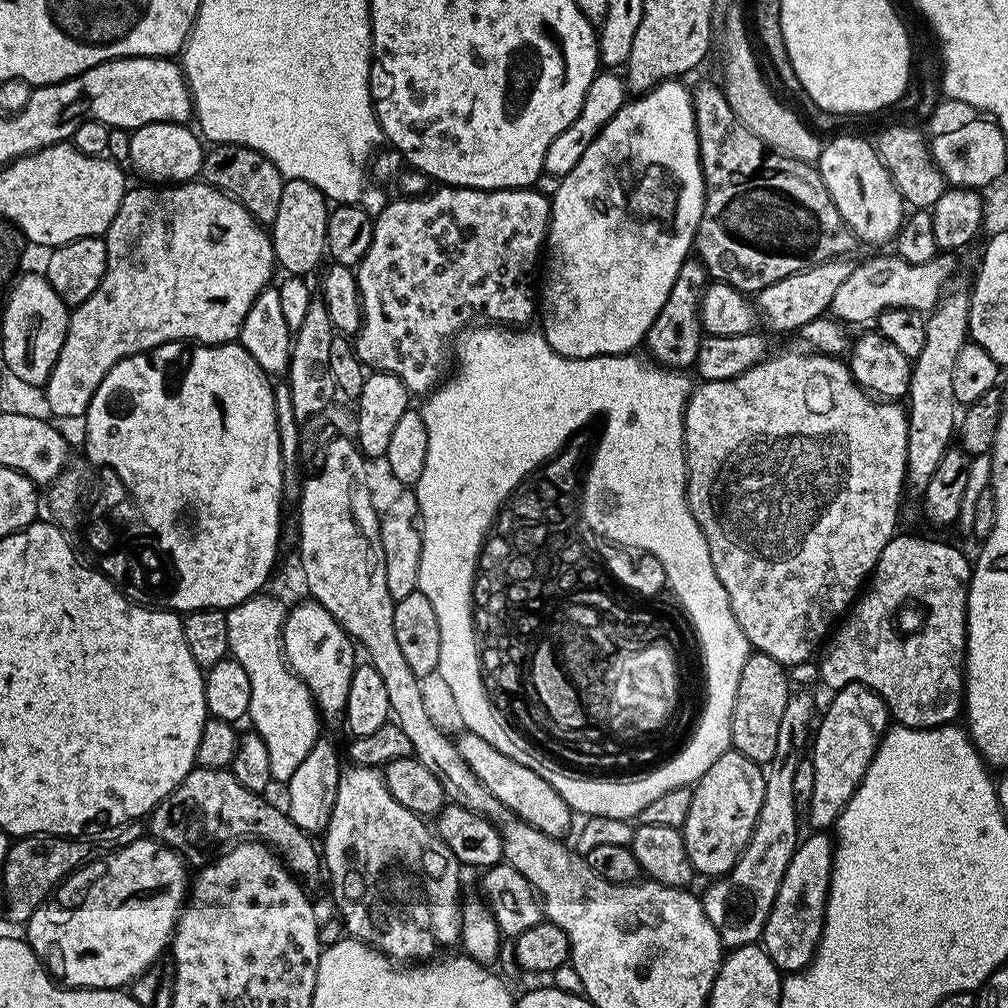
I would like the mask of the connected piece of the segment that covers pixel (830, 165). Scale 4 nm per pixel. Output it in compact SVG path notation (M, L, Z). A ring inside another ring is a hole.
M836 136L832 141L825 143L821 150L818 167L823 173L826 189L829 190L830 198L836 207L835 215L843 223L847 224L848 231L854 237L865 240L868 244L884 244L895 241L904 225L906 215L906 203L902 193L892 180L890 172L882 162L880 153L871 143L868 144L860 136Z

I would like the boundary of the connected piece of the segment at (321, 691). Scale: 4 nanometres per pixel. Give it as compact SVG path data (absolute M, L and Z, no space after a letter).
M304 598L301 604L291 605L284 617L284 658L293 674L310 690L312 700L323 719L340 720L350 694L350 678L358 667L354 641L348 631L321 604Z

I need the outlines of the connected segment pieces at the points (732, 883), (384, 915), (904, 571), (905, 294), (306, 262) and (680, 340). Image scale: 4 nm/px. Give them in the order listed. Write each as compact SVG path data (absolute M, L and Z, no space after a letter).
M800 692L797 696L795 693L789 699L782 726L778 730L778 750L774 758L766 764L764 801L752 831L752 839L745 846L736 865L727 874L709 883L712 885L709 886L708 893L703 893L702 903L706 918L729 949L740 948L743 944L755 944L763 937L770 906L774 906L774 898L786 874L786 866L790 866L790 858L796 852L798 801L794 794L794 774L802 763L801 757L796 757L796 732L806 731L808 723L810 728L813 723L812 711L815 708L816 704L808 692Z
M348 766L341 771L334 814L330 814L330 822L322 836L324 839L324 844L322 840L322 864L326 869L326 876L332 879L333 894L341 900L340 916L344 919L345 930L356 939L356 942L376 949L396 962L427 961L429 958L435 957L441 950L451 949L448 947L460 940L460 917L462 915L460 871L462 871L462 865L450 850L450 846L446 846L446 842L442 842L435 831L429 825L427 828L424 824L427 823L421 817L417 816L415 812L406 810L406 806L402 806L392 797L392 792L388 789L388 782L384 779L380 768Z
M893 536L882 550L862 595L823 645L819 657L821 682L828 690L844 688L847 684L865 684L886 702L891 719L905 728L943 728L951 725L955 721L952 719L961 715L964 703L968 581L972 579L972 570L970 560L952 544L927 540L924 536Z
M895 254L872 256L869 260L862 261L861 264L857 263L852 269L850 278L846 278L846 282L842 282L842 286L838 286L838 294L834 294L832 299L831 315L837 321L851 326L851 324L864 324L867 320L875 321L889 308L913 308L914 311L928 314L932 312L946 292L944 283L951 278L952 271L956 268L955 258L956 256L952 254L938 254L925 264L911 264Z
M285 179L282 199L278 202L278 215L270 225L270 235L276 263L290 276L307 277L325 259L327 246L327 222L330 201L310 182Z
M699 259L685 260L682 270L678 270L678 278L674 278L674 286L670 286L670 294L666 294L662 310L658 310L658 318L654 318L652 329L646 337L646 348L652 351L652 356L656 359L653 361L657 365L667 366L672 370L688 370L695 365L702 339L700 299L704 297L704 289L709 283L708 271Z

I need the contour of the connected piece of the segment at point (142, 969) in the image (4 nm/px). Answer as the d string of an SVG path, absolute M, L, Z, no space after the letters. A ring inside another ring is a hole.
M145 838L136 840L132 844L125 844L115 849L109 856L93 859L91 862L85 863L83 866L71 873L57 887L56 891L38 906L38 910L34 910L34 914L28 920L26 925L26 942L34 950L34 954L39 958L40 963L48 970L48 975L55 978L61 985L69 988L114 988L123 989L125 986L131 985L133 980L144 975L153 967L152 964L160 955L165 955L166 949L172 943L172 934L176 930L176 919L184 910L186 897L190 891L190 872L184 869L185 857L181 853L175 852L174 849L168 848L165 844L161 844L158 840Z

